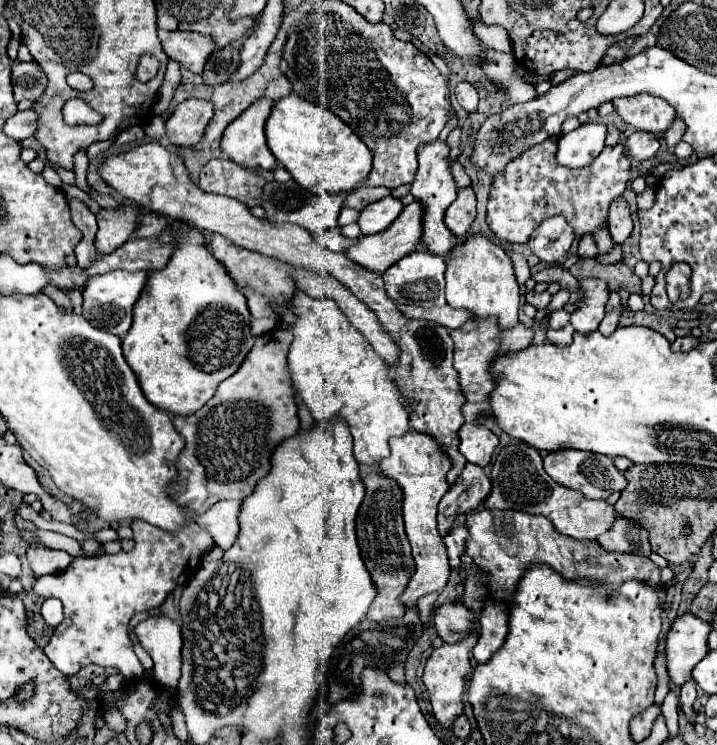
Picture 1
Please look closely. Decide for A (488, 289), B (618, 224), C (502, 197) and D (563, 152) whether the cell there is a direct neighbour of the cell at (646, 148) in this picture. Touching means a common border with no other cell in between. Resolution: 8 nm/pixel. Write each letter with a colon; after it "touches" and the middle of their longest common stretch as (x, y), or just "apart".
A: apart
B: apart
C: touches (627, 154)
D: apart

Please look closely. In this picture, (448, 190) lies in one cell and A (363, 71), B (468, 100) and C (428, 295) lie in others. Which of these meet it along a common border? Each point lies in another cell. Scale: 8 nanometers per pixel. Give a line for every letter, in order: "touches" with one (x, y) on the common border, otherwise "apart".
A: touches (417, 158)
B: apart
C: touches (435, 254)

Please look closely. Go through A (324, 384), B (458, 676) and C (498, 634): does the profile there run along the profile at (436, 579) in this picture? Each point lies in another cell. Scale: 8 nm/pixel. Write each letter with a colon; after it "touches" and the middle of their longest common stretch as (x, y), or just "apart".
A: touches (389, 445)
B: apart
C: apart

